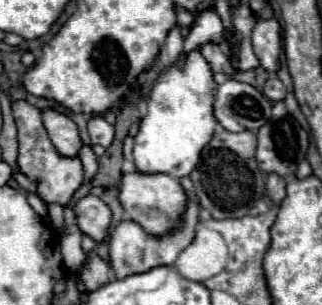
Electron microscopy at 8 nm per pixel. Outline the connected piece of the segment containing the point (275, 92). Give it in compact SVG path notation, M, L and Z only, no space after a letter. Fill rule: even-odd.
M272 73L268 77L268 81L264 83L262 93L270 99L270 101L282 101L286 97L286 87L282 85L282 81L276 77L276 73Z

